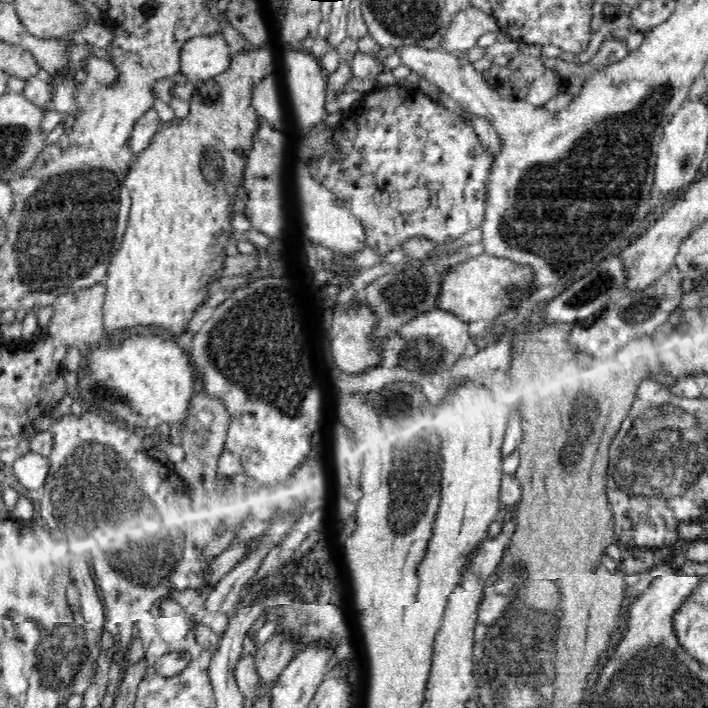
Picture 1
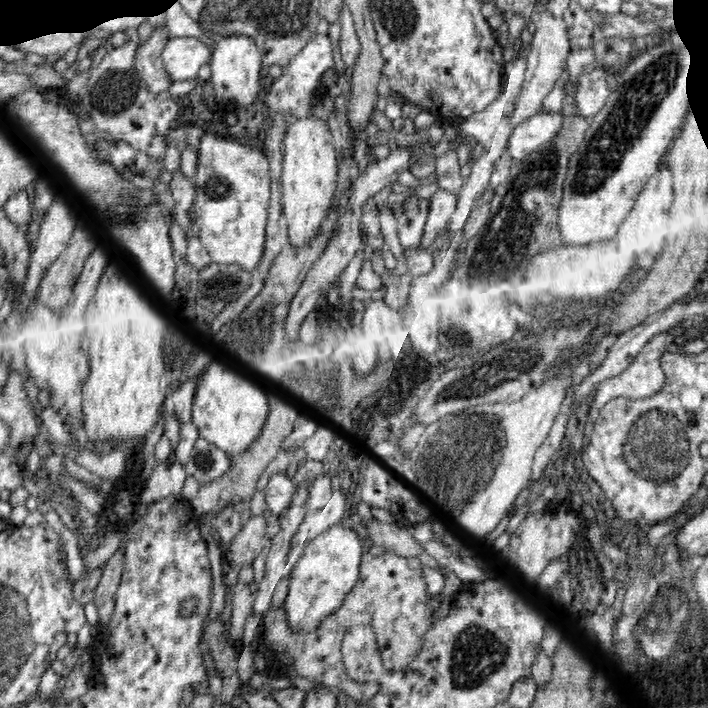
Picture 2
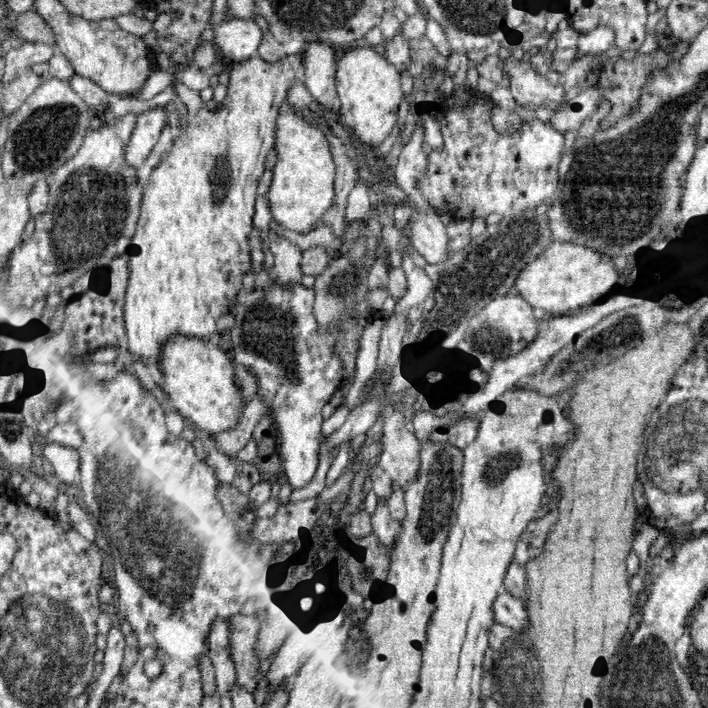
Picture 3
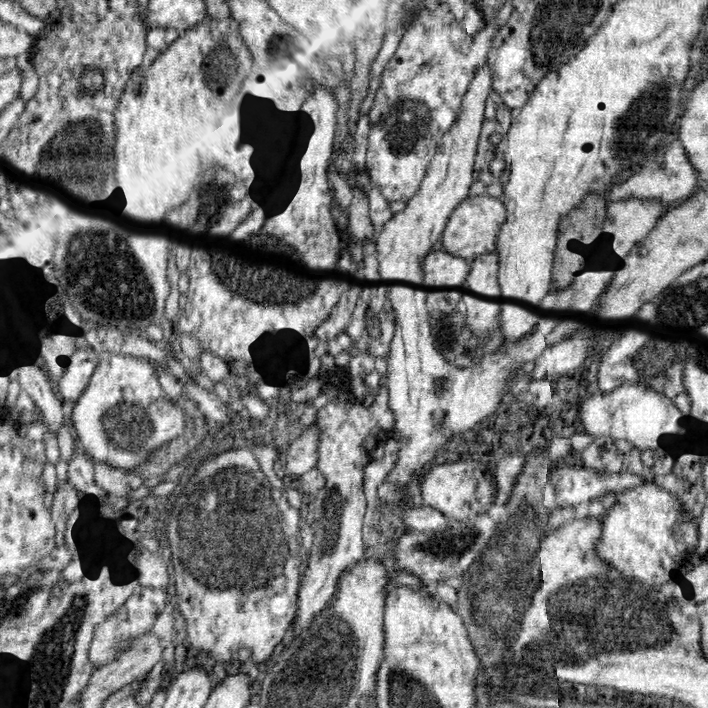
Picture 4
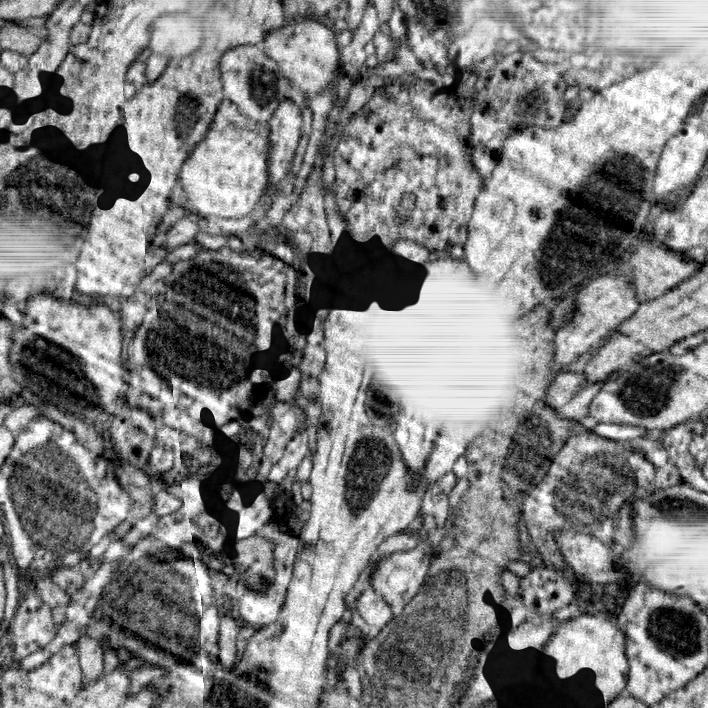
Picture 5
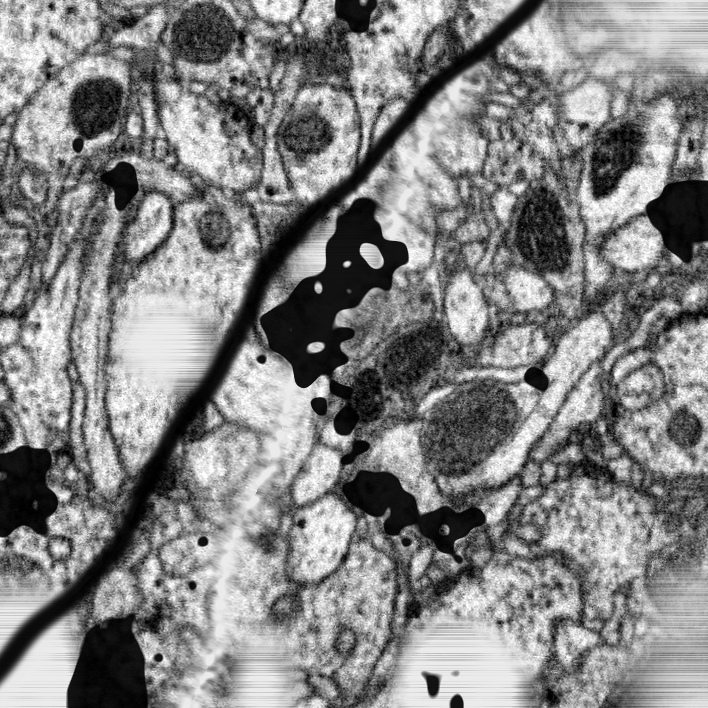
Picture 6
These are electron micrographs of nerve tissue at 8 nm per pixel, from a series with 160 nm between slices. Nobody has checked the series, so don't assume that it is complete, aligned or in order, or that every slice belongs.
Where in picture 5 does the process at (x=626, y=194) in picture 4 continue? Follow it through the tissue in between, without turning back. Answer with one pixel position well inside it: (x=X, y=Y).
(x=656, y=270)

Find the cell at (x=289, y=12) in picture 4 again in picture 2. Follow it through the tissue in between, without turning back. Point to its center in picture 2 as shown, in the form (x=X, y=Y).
(x=310, y=170)

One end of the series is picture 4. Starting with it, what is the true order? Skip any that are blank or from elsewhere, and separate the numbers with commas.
4, 5, 1, 3, 2, 6

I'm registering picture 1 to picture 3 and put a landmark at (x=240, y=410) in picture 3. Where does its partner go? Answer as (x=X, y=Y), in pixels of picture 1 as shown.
(x=222, y=424)

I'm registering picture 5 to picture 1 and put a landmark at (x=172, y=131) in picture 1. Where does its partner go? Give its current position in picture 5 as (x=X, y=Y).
(x=146, y=102)

